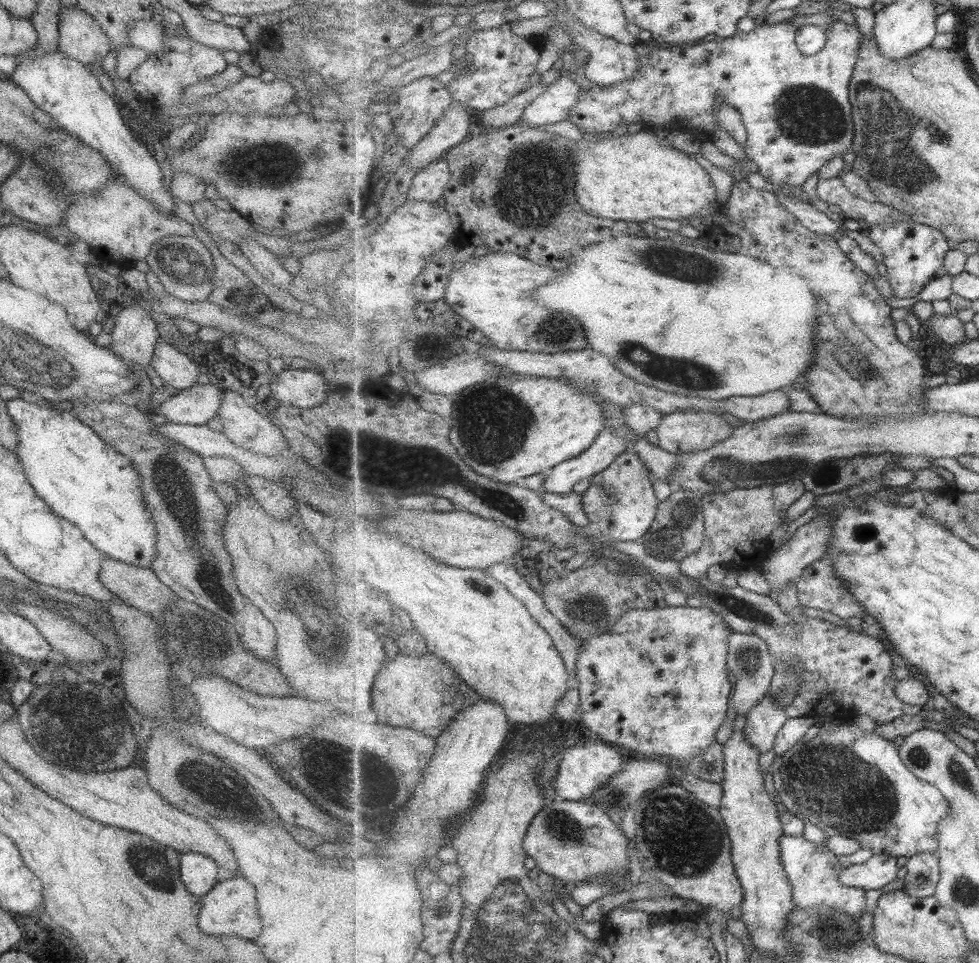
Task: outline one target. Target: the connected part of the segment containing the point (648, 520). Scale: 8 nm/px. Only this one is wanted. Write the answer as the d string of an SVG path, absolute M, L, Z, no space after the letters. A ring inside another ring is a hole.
M630 449L618 456L607 470L589 480L582 497L592 530L612 543L643 540L643 536L656 521L658 506L661 503L653 490L651 474L649 468L643 464L642 458Z

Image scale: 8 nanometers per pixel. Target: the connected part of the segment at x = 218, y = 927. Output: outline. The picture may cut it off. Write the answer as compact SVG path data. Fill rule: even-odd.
M240 875L221 876L217 884L207 894L199 897L199 903L201 908L196 916L197 926L205 934L235 935L254 942L259 936L262 924L258 917L255 892L253 886Z

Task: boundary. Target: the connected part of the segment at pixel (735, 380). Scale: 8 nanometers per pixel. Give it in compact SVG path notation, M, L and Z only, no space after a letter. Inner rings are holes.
M607 238L599 244L585 246L577 256L573 256L571 264L559 272L559 278L536 288L532 292L532 298L545 308L557 312L567 312L567 314L575 316L587 332L586 339L589 348L608 356L615 368L647 386L654 386L681 396L699 396L708 401L739 396L758 396L767 394L769 391L781 391L783 386L789 387L795 380L800 381L801 376L804 376L808 366L814 361L816 351L813 346L813 336L816 327L816 302L818 301L816 298L818 296L814 293L808 280L795 278L793 274L785 272L783 268L773 268L768 261L762 261L747 252L713 250L707 247L701 248L701 246L681 246L680 240L675 240L675 242L661 242L659 240L657 244L651 240L651 238L647 240L637 238L637 244L625 246L623 242L619 242L615 238ZM655 246L659 246L659 270L655 270L655 262L651 262L651 254L647 254L647 250L651 250ZM695 272L717 272L717 276L709 282L695 282Z

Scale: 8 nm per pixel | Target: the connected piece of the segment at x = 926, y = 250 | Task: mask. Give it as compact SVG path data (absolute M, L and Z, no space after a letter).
M894 218L885 224L870 226L868 234L871 241L880 248L884 256L889 283L894 296L913 298L921 292L921 288L931 282L943 271L946 254L951 250L951 241L931 225L921 224L913 220L895 221Z

